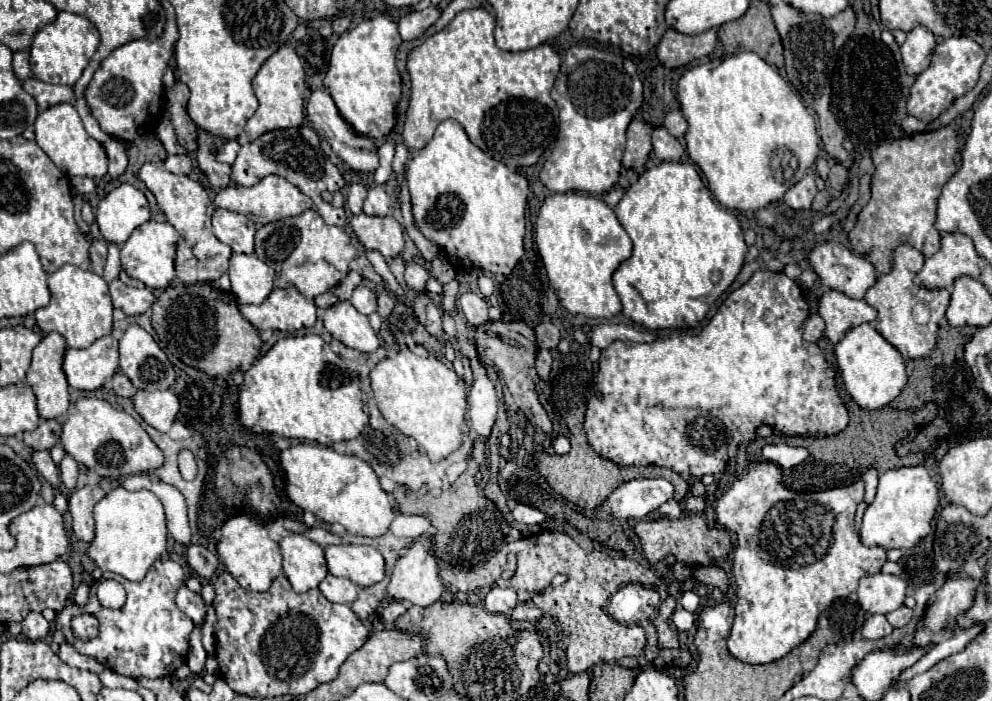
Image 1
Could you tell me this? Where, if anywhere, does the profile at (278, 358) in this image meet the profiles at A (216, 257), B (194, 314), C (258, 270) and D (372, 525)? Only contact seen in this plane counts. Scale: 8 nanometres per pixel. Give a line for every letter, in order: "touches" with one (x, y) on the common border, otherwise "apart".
A: apart
B: touches (251, 365)
C: apart
D: touches (318, 443)

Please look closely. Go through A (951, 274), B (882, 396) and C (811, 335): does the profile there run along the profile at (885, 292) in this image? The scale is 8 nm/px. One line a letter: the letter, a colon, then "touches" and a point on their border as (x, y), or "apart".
A: touches (923, 285)
B: touches (887, 340)
C: apart

